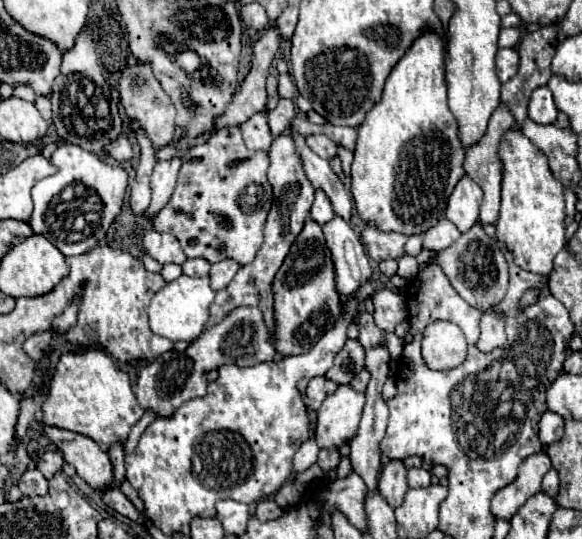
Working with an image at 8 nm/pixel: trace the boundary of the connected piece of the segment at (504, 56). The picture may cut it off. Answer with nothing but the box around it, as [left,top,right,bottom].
[497,49,519,83]

